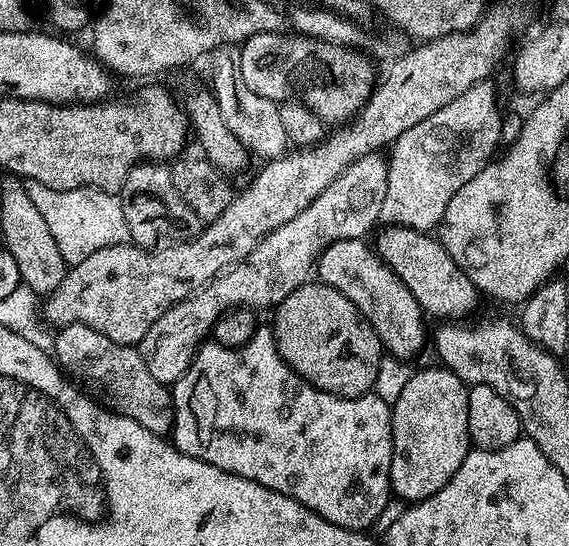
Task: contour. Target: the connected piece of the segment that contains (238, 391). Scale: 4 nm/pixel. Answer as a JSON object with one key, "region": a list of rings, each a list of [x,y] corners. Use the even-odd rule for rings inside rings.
{"region":[[[263,326],[256,327],[255,333],[247,342],[240,346],[240,348],[226,348],[225,346],[221,346],[220,344],[216,344],[214,342],[204,342],[199,345],[198,348],[195,349],[195,356],[191,359],[191,365],[185,370],[185,374],[181,377],[181,379],[174,384],[174,386],[170,389],[171,393],[171,410],[174,416],[174,420],[171,424],[170,429],[170,439],[173,441],[175,447],[182,450],[185,454],[189,454],[193,458],[197,458],[198,460],[204,460],[205,462],[209,462],[213,466],[217,466],[221,470],[225,470],[226,472],[232,472],[233,474],[237,474],[241,478],[249,478],[253,482],[257,482],[261,486],[265,486],[269,490],[277,490],[281,494],[285,494],[289,498],[293,498],[297,502],[301,502],[301,506],[305,506],[309,510],[313,510],[316,512],[321,518],[325,518],[329,522],[333,522],[337,526],[341,526],[342,528],[353,528],[356,530],[367,530],[372,527],[375,523],[375,519],[377,518],[377,514],[381,514],[381,510],[385,510],[385,506],[387,503],[391,501],[393,498],[393,493],[391,491],[391,479],[389,478],[389,466],[393,462],[393,430],[391,429],[391,410],[392,405],[387,404],[377,395],[368,394],[366,396],[358,396],[357,398],[345,398],[344,396],[334,396],[333,394],[329,394],[328,392],[323,392],[319,388],[315,388],[312,384],[310,384],[307,380],[302,380],[302,378],[296,374],[296,372],[291,369],[288,364],[286,364],[281,358],[281,354],[277,350],[277,346],[275,345],[275,334],[274,331],[270,327],[263,328]]]}

